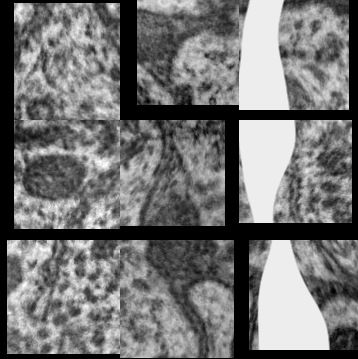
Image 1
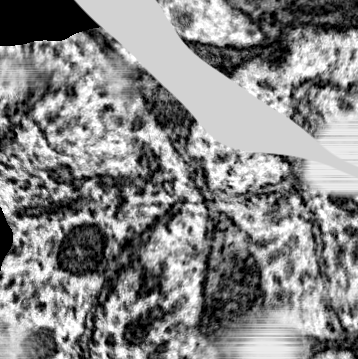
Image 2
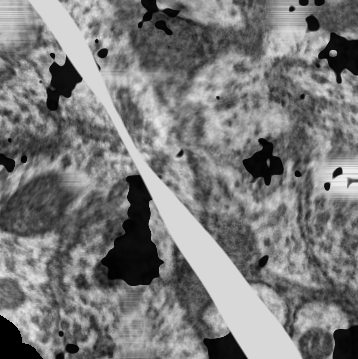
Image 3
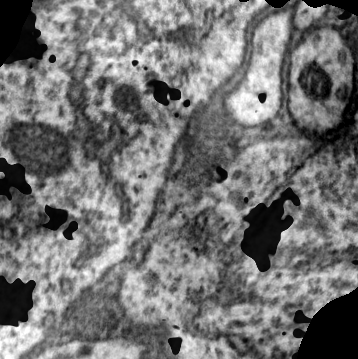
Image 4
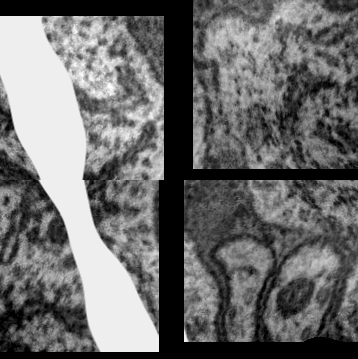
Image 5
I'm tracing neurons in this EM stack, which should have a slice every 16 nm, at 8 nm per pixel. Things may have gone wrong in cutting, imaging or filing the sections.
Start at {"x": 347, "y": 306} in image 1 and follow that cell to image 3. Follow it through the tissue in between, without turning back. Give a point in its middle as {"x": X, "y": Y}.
{"x": 319, "y": 358}

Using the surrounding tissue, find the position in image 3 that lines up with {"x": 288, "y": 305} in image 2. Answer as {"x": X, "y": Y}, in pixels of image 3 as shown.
{"x": 278, "y": 260}

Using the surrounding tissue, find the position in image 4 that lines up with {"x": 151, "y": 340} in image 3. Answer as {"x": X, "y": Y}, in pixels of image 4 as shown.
{"x": 184, "y": 59}

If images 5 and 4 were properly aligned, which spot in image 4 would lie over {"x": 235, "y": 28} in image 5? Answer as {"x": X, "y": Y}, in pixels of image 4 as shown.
{"x": 148, "y": 307}

